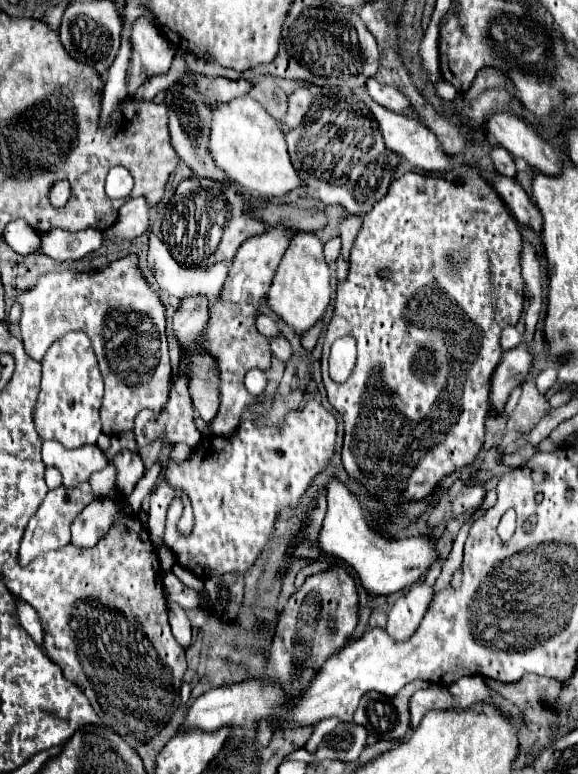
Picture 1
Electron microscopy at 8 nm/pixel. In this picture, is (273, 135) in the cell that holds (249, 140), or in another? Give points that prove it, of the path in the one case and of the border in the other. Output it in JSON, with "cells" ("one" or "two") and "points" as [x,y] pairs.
{"cells":"one","points":[[262,139]]}

